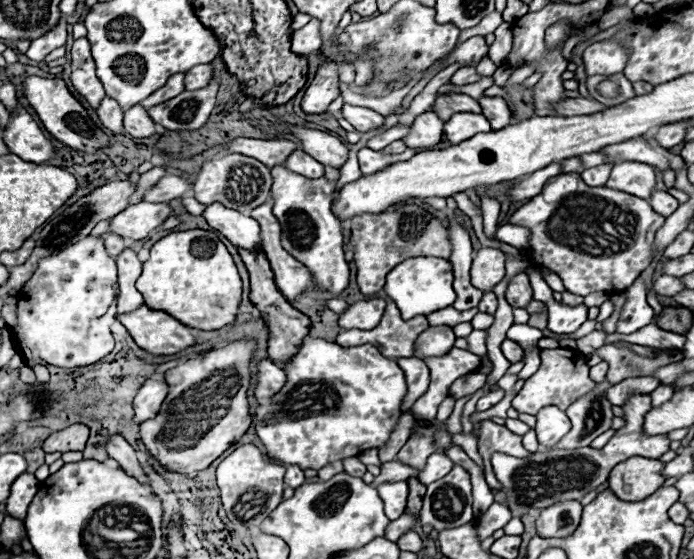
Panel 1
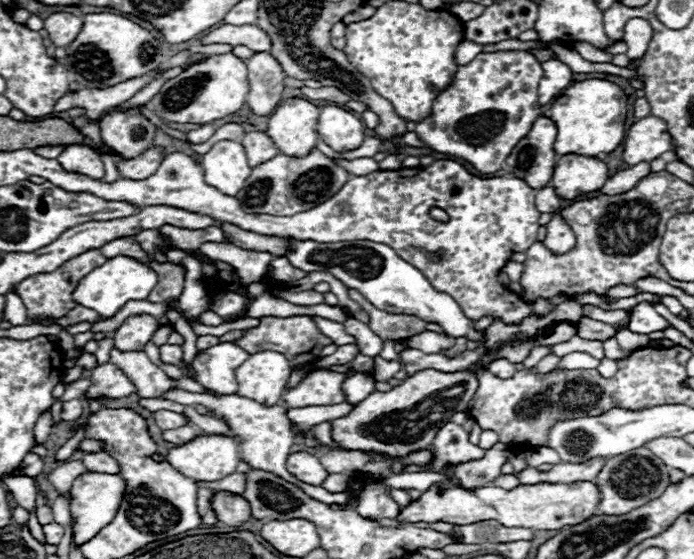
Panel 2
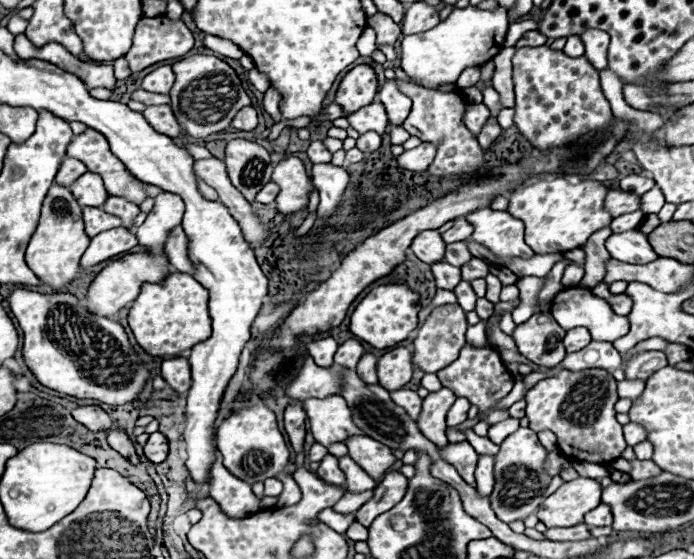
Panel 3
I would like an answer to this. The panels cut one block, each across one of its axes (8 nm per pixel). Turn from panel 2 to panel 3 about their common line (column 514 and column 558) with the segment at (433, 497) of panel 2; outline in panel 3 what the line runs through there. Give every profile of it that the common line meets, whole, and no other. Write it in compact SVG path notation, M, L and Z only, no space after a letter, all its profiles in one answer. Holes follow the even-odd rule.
M576 478L564 482L550 494L536 512L546 528L568 528L584 522L584 514L600 506L602 486L592 478Z

